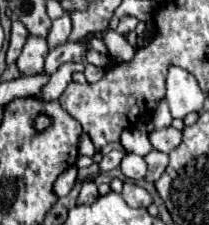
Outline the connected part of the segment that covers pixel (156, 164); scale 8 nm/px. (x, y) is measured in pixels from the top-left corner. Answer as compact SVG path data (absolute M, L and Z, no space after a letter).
M151 150L151 152L145 156L145 162L147 162L147 166L149 166L149 170L147 170L147 174L145 174L145 180L155 182L155 180L163 174L163 170L167 168L167 164L169 164L169 156L167 156L165 152Z

